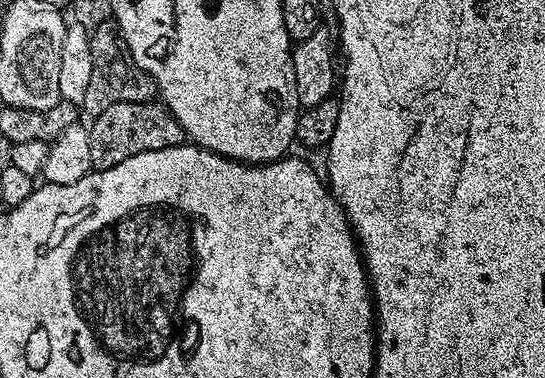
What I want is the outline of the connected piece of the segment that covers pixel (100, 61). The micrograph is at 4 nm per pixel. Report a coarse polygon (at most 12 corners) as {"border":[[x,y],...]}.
{"border":[[115,19],[90,34],[83,114],[153,102],[156,82],[128,52]]}

